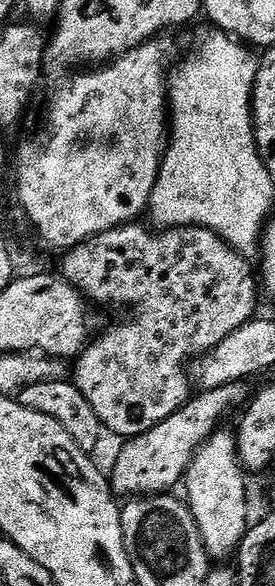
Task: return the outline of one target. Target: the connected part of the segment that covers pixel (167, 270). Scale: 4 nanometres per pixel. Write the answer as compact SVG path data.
M143 223L122 225L62 254L63 280L79 290L92 306L108 305L127 312L120 325L109 326L79 354L73 374L75 386L89 399L89 407L97 411L104 430L122 439L149 432L186 405L193 393L188 366L249 323L259 305L257 277L247 266L248 258L236 253L212 229L184 226L155 232L159 233L150 233Z

